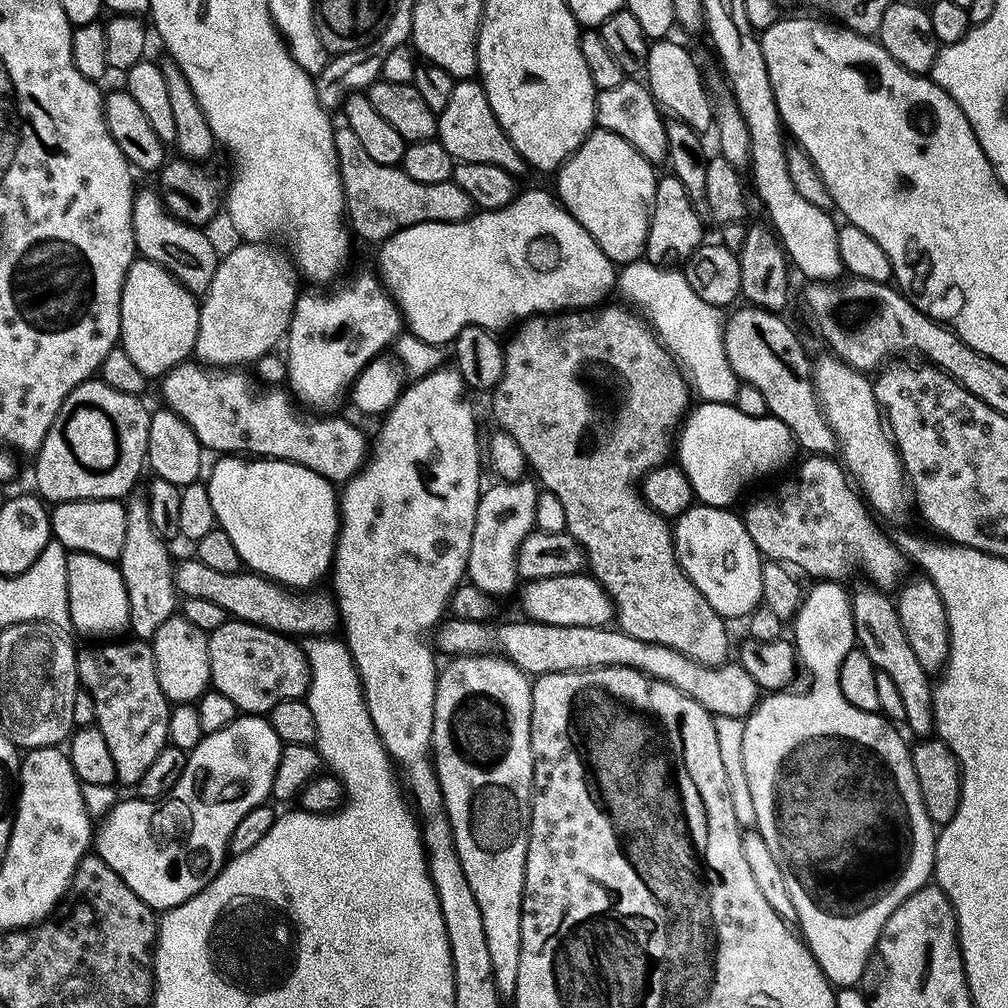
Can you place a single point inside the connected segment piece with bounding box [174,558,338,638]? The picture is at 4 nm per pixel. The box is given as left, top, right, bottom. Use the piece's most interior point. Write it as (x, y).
(243, 595)

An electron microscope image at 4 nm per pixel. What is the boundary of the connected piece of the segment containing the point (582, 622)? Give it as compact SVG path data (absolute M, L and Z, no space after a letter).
M583 571L541 580L529 580L519 589L519 596L520 604L524 607L523 615L529 620L537 620L539 624L603 628L611 625L614 620L612 599L591 574L585 574Z

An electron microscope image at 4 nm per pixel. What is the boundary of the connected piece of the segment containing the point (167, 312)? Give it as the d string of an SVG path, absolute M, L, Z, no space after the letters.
M137 258L122 286L119 347L130 354L134 366L150 378L162 378L171 368L185 363L196 351L200 305L162 266Z

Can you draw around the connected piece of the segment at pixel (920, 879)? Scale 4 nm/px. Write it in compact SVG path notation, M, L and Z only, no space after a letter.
M822 580L813 583L809 587L808 592L804 596L804 601L801 602L800 608L797 610L794 619L790 624L790 632L796 635L794 637L794 645L796 655L799 663L806 671L812 675L812 681L809 682L809 692L792 692L793 690L773 691L771 694L765 695L763 699L759 701L756 707L750 712L744 723L744 737L742 738L742 762L745 766L746 781L749 782L751 797L754 800L754 811L757 815L757 824L754 827L755 831L762 834L762 838L766 838L766 846L770 846L770 854L774 854L774 862L778 862L778 866L782 866L782 874L786 881L786 886L790 889L790 902L794 902L794 910L796 911L795 923L800 924L799 931L802 933L803 939L806 941L808 948L812 951L812 957L818 962L818 966L824 971L824 976L828 979L832 985L837 989L850 988L859 985L864 979L864 968L868 964L868 960L872 956L872 951L876 948L876 943L880 937L880 931L882 926L886 926L886 918L890 918L890 914L894 914L894 910L898 906L902 906L902 902L906 902L906 898L910 898L910 894L914 894L920 888L925 887L933 879L934 869L936 866L936 838L938 835L937 829L934 827L932 819L926 814L926 806L922 802L922 794L918 790L918 778L914 774L914 766L912 765L912 753L910 751L909 741L904 741L902 737L896 733L897 725L889 722L880 712L863 712L858 710L854 706L850 706L850 702L846 702L846 698L842 694L840 689L840 683L838 682L838 674L840 673L840 667L842 666L842 658L846 658L846 654L850 654L850 650L857 643L854 618L852 617L852 601L850 599L850 592L844 589L843 583L835 580Z

